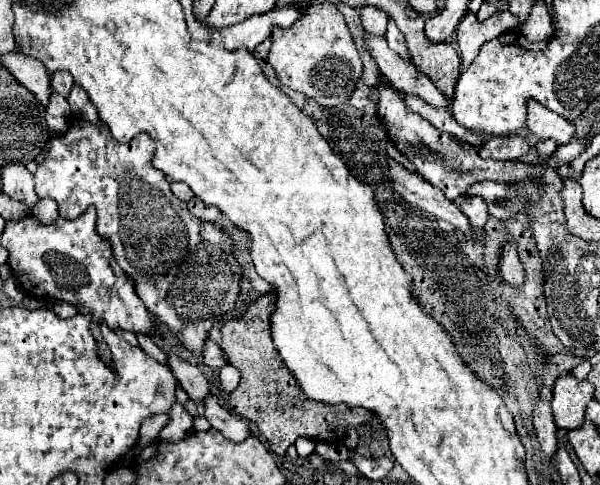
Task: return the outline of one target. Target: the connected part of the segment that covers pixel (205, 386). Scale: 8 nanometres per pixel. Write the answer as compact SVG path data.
M169 355L169 367L177 377L179 385L189 395L189 399L193 399L195 403L203 403L205 397L209 395L209 381L201 373L201 369L177 359L175 355Z

